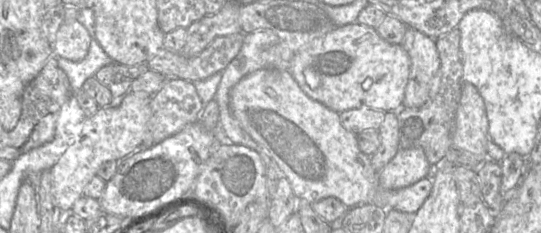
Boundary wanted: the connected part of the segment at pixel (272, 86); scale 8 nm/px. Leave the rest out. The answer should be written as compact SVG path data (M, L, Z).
M262 68L260 70L254 71L244 78L242 78L230 91L230 102L229 107L234 118L239 122L240 126L244 131L246 131L279 166L279 168L284 172L286 178L289 180L293 192L296 197L301 201L307 201L312 204L314 202L320 201L324 198L334 197L339 199L348 208L353 208L364 204L373 204L378 207L384 208L386 210L397 210L400 212L407 213L409 215L414 215L419 208L422 206L424 201L428 198L433 187L433 181L431 178L426 177L418 182L397 190L386 190L383 189L379 184L379 172L377 172L372 166L370 156L364 154L358 146L357 135L348 131L343 127L340 121L340 113L337 113L324 104L310 98L298 85L296 80L290 74L289 71Z

